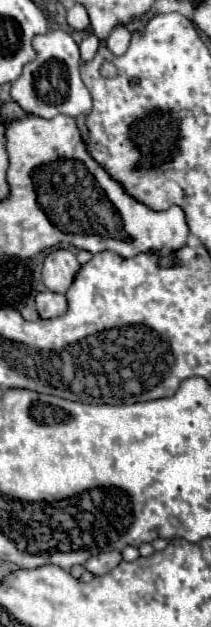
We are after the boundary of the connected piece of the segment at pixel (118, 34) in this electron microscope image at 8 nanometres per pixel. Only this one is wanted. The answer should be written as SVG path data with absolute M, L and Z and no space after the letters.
M117 25L105 43L115 55L123 55L129 47L129 39L131 39L131 31L125 25Z

